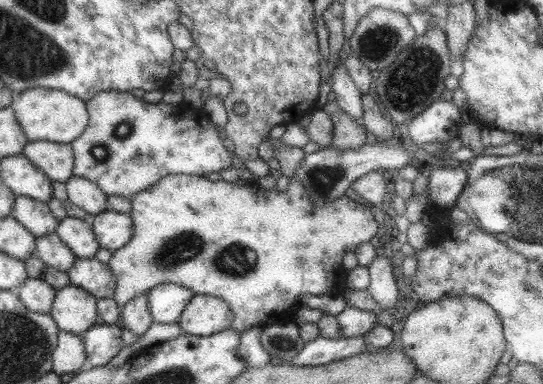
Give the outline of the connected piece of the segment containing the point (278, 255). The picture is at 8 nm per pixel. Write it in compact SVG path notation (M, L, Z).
M166 175L162 177L157 183L151 185L149 188L139 191L130 199L129 213L133 224L133 233L131 239L119 249L112 252L110 260L107 265L111 273L115 276L116 286L113 297L115 303L121 307L130 297L136 296L141 292L148 292L157 284L174 283L186 288L189 288L194 294L205 294L220 297L223 301L229 304L230 310L233 312L232 324L229 329L233 329L237 335L241 335L243 331L247 331L249 326L259 324L267 326L271 324L283 324L285 320L283 317L291 313L293 305L299 307L299 298L305 293L311 295L329 295L337 296L347 289L346 274L347 271L341 265L341 257L346 251L353 251L360 243L368 242L376 235L378 221L370 212L370 208L359 205L355 201L351 201L345 195L337 198L329 204L318 205L313 204L307 198L305 187L299 184L294 176L291 177L287 189L285 191L272 190L265 191L257 185L244 185L238 187L235 183L225 182L224 180L210 181L204 176L195 175Z

